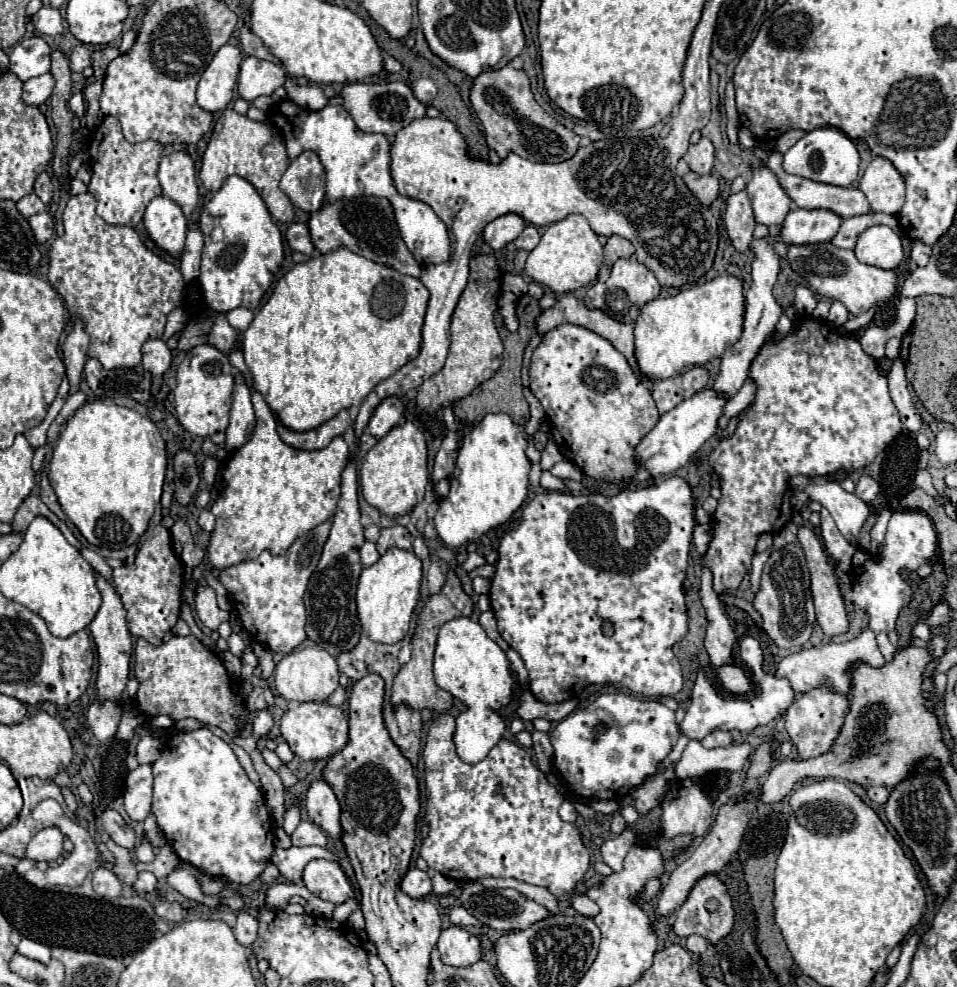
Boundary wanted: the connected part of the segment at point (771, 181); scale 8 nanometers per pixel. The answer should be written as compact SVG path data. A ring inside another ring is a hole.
M763 164L753 170L753 178L747 184L747 194L751 198L757 224L781 224L791 210L791 198L781 188L779 178Z

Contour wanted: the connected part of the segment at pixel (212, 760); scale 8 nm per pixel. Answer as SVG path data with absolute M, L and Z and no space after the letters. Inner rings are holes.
M201 728L193 732L179 732L175 742L165 744L161 758L153 762L153 816L163 830L167 842L175 848L179 858L203 874L227 876L239 884L251 884L273 852L273 822L259 786L255 786L241 768L233 748L215 736L211 730Z

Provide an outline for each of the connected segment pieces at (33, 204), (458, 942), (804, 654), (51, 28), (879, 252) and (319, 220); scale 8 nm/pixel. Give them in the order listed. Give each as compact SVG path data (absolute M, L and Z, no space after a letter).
M27 194L27 196L23 196L19 202L17 202L17 210L25 216L25 218L29 218L29 216L33 216L33 214L37 214L37 212L43 212L45 210L45 204L39 200L39 196L37 194Z
M449 926L441 932L437 950L441 954L441 960L449 966L471 966L479 962L483 954L477 934L459 926Z
M865 626L859 636L851 642L843 642L843 644L825 644L825 646L817 646L817 648L809 648L809 650L801 650L795 654L785 656L779 664L777 664L777 678L787 678L791 682L791 688L795 690L795 694L803 694L809 692L813 688L819 688L821 682L825 678L831 680L831 686L841 692L841 694L849 694L849 664L853 662L867 662L873 666L881 666L885 664L883 654L879 652L879 646L875 642L875 634Z
M41 6L41 10L33 16L33 24L41 34L47 34L47 36L57 36L63 30L61 14L53 6Z
M871 226L857 236L855 256L863 264L893 270L903 260L901 238L889 226Z
M361 196L361 198L351 198L351 200L335 200L333 204L325 202L317 212L311 214L309 232L311 232L313 246L321 254L335 250L339 246L345 246L359 256L365 256L379 264L389 264L391 268L399 270L401 274L419 278L421 266L415 262L415 258L407 250L403 238L399 236L393 206L387 198Z

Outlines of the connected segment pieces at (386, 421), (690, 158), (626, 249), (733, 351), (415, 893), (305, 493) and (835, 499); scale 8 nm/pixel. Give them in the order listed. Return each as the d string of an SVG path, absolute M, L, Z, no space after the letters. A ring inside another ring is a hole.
M389 396L379 402L379 406L373 410L373 416L369 420L367 432L371 432L375 438L383 438L393 426L399 424L405 408L397 396Z
M701 138L697 144L689 146L689 150L685 152L683 160L689 164L689 168L697 174L709 174L713 168L713 160L715 160L715 150L709 138Z
M611 236L604 246L604 261L598 273L598 281L605 282L612 266L617 258L631 258L635 254L635 248L629 240L621 236Z
M765 238L761 240L753 240L751 242L751 250L755 252L755 260L751 264L751 286L749 290L745 290L745 318L743 318L743 334L741 338L725 350L725 354L721 356L721 368L719 374L711 386L713 392L721 394L725 400L731 400L739 388L743 386L743 382L747 380L749 374L749 364L753 362L753 358L757 356L761 344L775 332L775 326L781 318L781 314L790 314L791 320L797 320L798 312L794 306L789 306L784 310L779 306L775 296L773 296L773 286L777 282L777 274L779 274L779 258L773 250L773 244Z
M411 868L403 880L401 880L401 888L405 894L409 894L411 898L421 898L433 892L433 884L431 878L427 876L427 872L419 870L419 868Z
M229 354L229 362L243 376L251 390L257 426L251 440L233 452L225 462L223 490L217 496L217 502L211 506L217 526L209 542L209 560L219 570L243 560L253 560L263 550L281 554L299 536L329 520L337 508L341 496L341 474L349 460L349 448L341 436L333 438L327 448L313 452L297 450L285 444L275 430L275 418L267 402L253 388L243 354Z
M829 479L821 486L809 484L804 490L794 492L791 498L793 510L800 510L806 498L821 502L821 506L827 508L833 516L839 532L847 538L847 542L859 546L861 526L867 522L871 514L869 506L863 500L857 500L855 494L845 492L838 482Z

